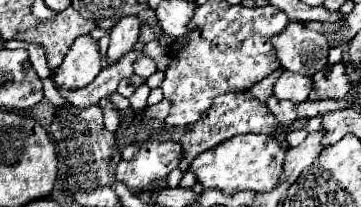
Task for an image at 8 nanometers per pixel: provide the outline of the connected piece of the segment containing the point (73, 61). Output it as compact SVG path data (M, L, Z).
M81 35L73 41L73 47L53 73L53 81L63 89L79 89L89 85L101 69L99 41L91 35Z

